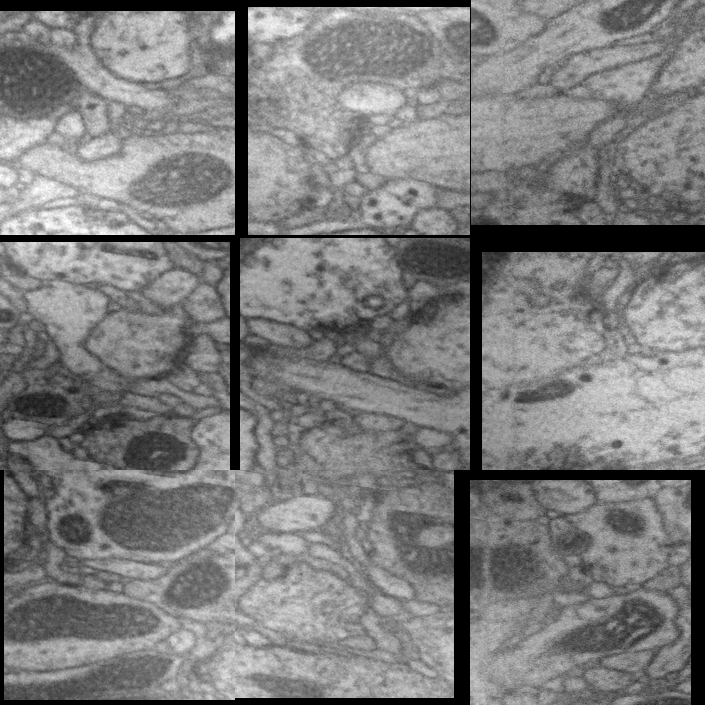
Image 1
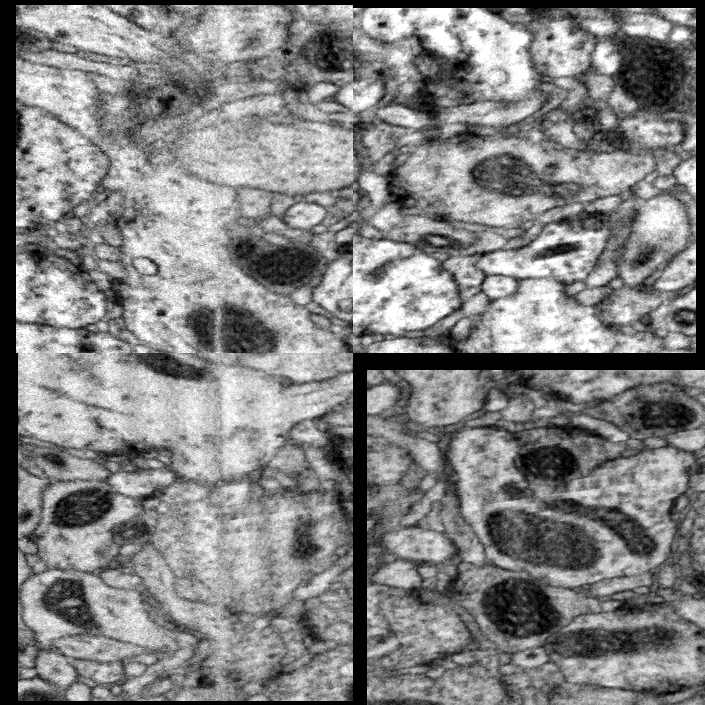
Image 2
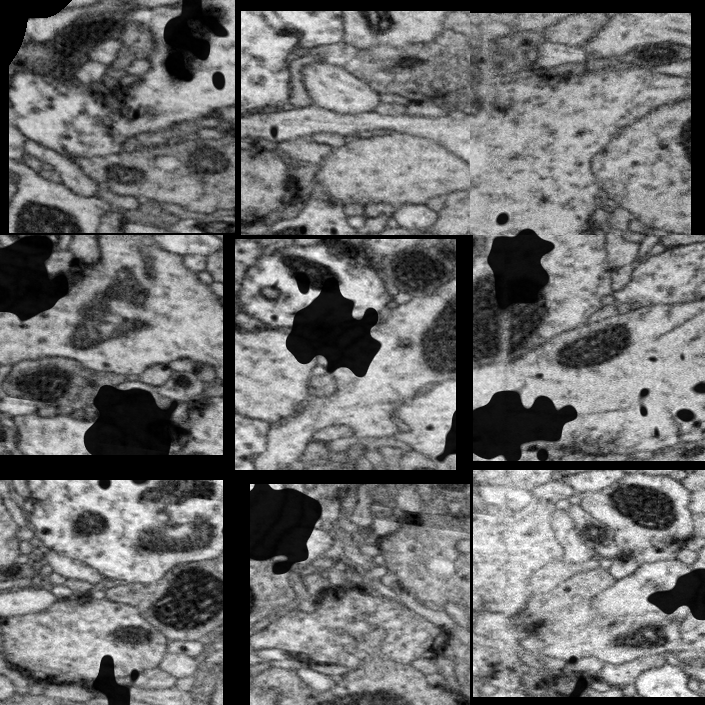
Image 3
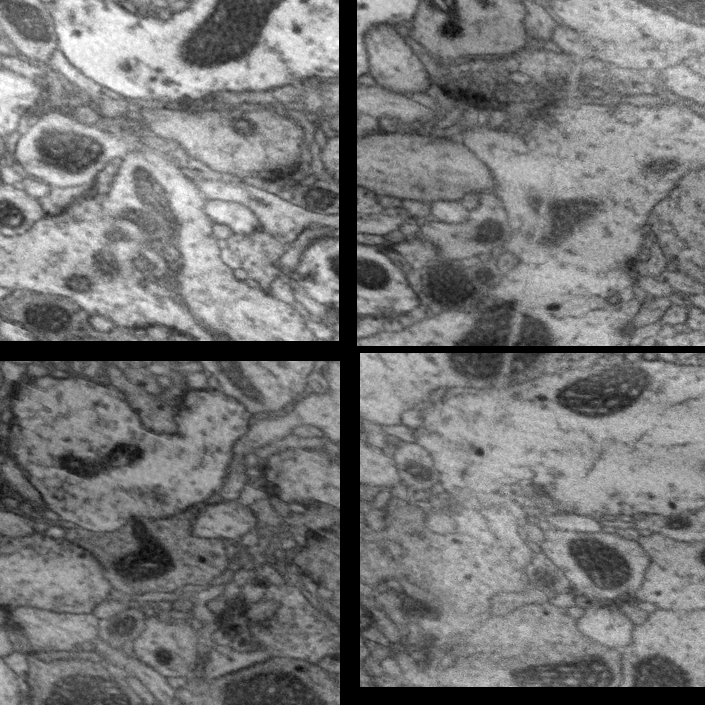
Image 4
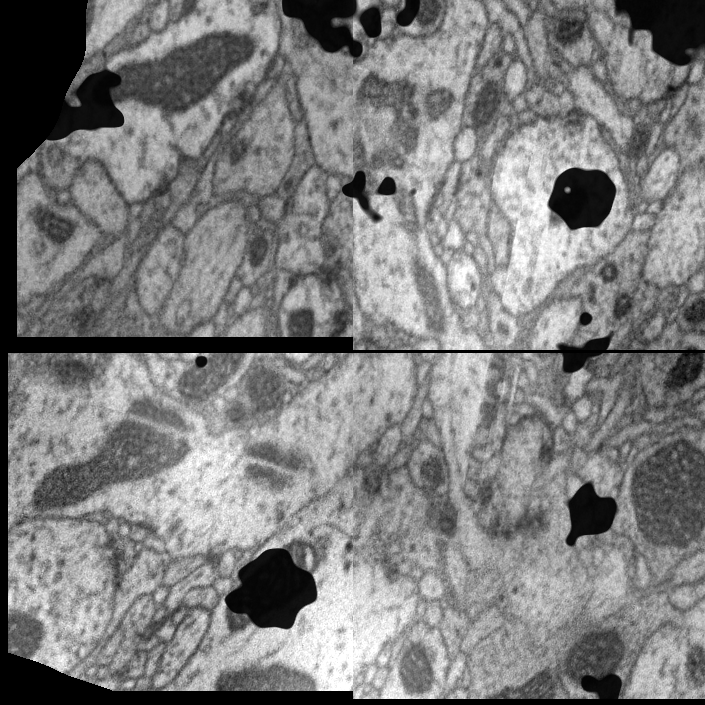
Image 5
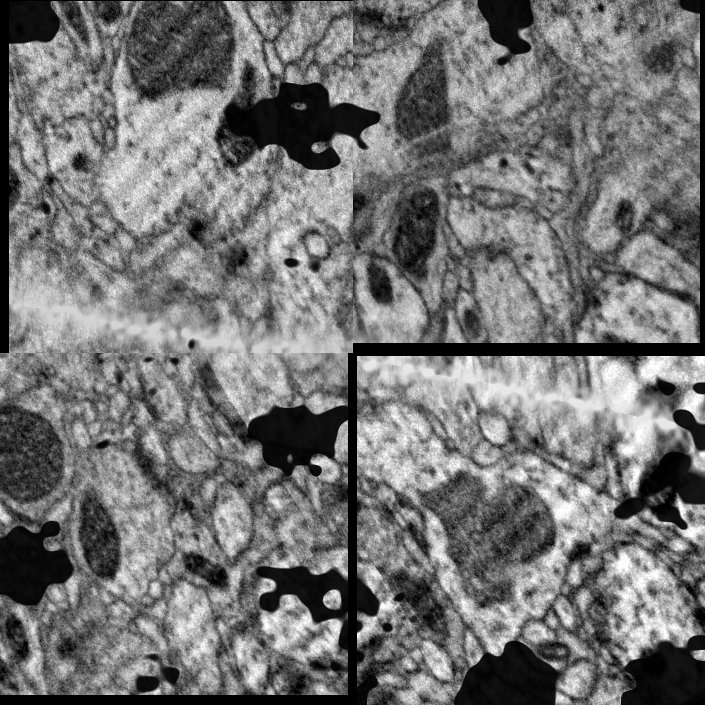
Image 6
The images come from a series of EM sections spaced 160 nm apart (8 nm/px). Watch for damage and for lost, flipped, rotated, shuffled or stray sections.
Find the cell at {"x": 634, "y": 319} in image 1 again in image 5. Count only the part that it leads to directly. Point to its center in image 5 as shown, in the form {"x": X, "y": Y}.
{"x": 190, "y": 634}

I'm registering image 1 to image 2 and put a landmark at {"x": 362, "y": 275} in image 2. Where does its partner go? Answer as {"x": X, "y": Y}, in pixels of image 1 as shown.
{"x": 338, "y": 270}

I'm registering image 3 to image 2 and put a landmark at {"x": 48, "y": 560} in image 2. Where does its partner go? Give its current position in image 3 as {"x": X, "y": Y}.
{"x": 676, "y": 557}

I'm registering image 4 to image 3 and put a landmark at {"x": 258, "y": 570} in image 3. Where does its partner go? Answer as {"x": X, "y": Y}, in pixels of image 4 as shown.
{"x": 187, "y": 534}

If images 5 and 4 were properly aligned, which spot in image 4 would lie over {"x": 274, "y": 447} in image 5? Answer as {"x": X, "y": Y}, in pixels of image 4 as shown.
{"x": 494, "y": 333}

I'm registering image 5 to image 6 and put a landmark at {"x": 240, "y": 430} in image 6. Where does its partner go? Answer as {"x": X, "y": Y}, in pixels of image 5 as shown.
{"x": 496, "y": 364}

